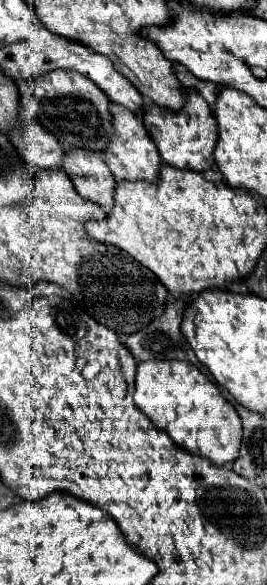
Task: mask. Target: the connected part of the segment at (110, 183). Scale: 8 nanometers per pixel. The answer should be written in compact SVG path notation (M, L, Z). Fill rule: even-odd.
M67 149L63 169L75 183L81 197L101 205L107 211L113 211L115 177L99 153L91 153L87 149Z

